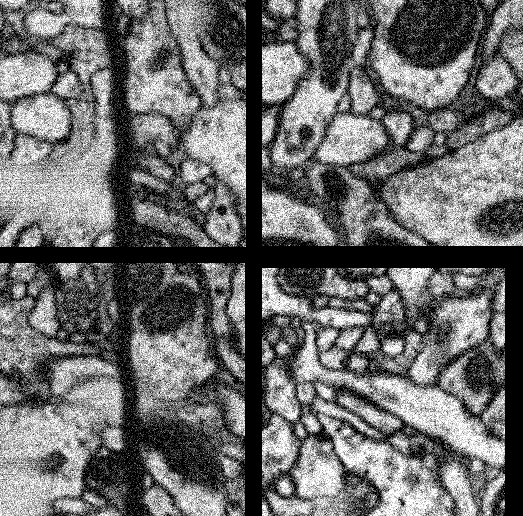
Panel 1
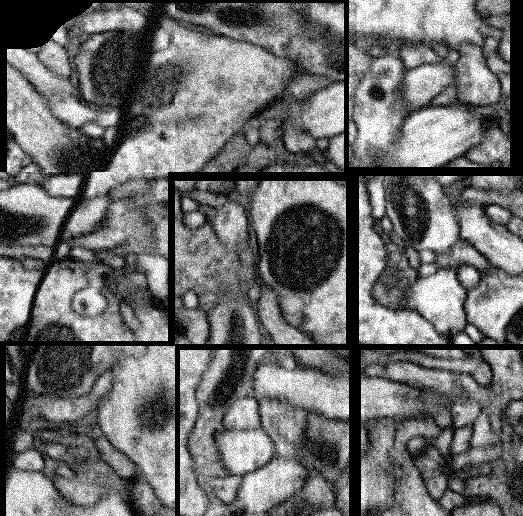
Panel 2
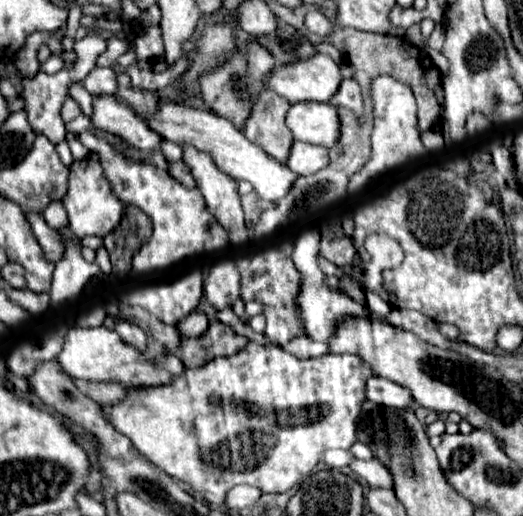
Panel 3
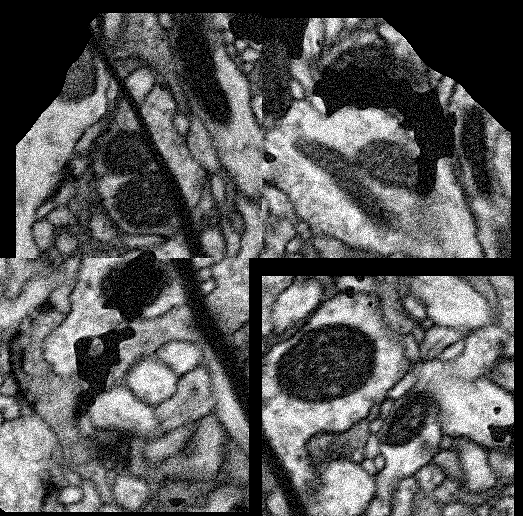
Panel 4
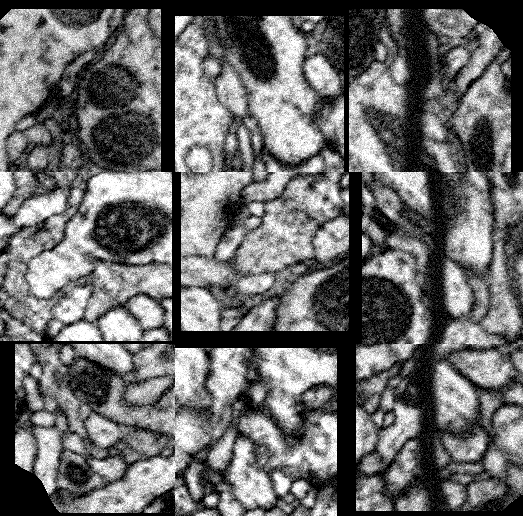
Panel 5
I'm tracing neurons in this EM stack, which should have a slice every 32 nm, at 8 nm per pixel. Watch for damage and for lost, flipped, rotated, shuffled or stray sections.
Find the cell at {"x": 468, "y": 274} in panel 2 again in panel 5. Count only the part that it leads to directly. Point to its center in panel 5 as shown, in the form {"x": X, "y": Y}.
{"x": 371, "y": 463}

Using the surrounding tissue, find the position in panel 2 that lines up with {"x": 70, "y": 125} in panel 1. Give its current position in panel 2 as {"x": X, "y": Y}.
{"x": 214, "y": 451}

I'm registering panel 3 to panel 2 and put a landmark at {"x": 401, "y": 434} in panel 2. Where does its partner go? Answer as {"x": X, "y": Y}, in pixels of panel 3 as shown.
{"x": 167, "y": 80}

